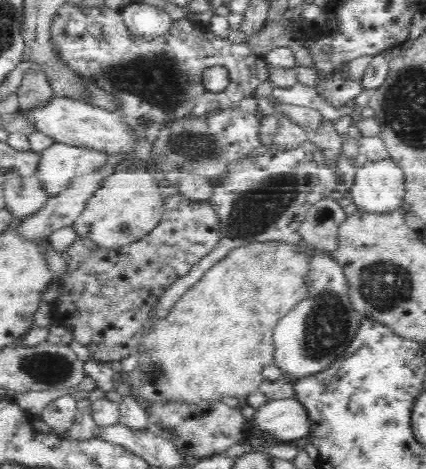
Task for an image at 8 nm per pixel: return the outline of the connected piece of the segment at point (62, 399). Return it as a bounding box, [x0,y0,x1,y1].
[40,392,78,434]

